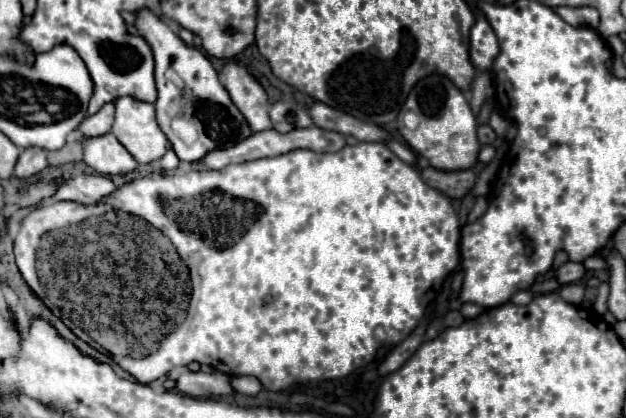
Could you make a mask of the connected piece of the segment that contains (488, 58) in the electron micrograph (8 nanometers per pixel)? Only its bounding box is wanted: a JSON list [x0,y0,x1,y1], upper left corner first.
[471,16,499,70]

